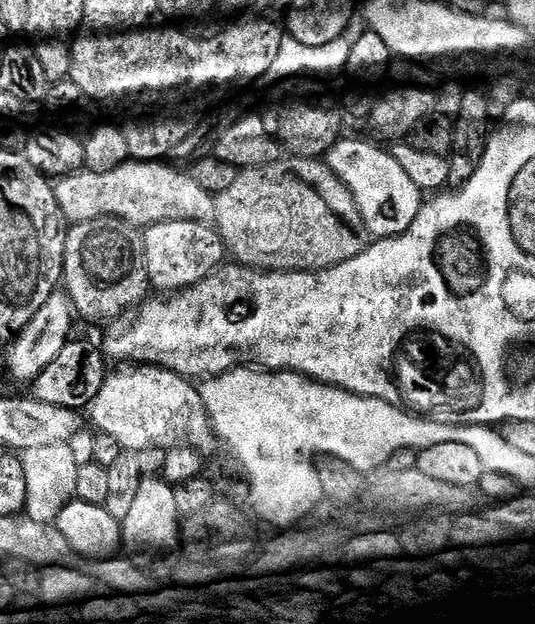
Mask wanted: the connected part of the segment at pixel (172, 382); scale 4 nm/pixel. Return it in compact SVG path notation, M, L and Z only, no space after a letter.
M137 365L124 368L105 377L98 396L92 402L92 422L99 433L114 436L121 451L142 448L173 450L176 446L191 446L207 452L214 443L212 423L204 411L200 391L189 379L161 366Z

